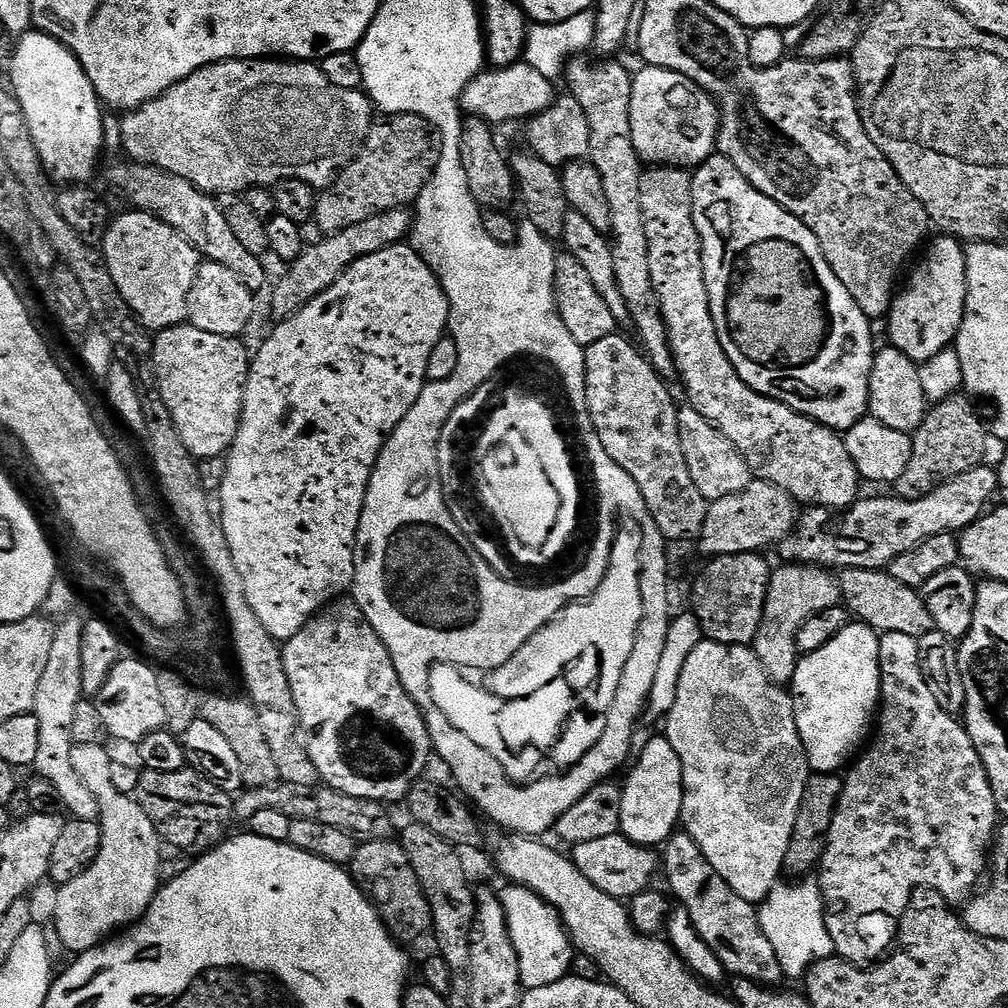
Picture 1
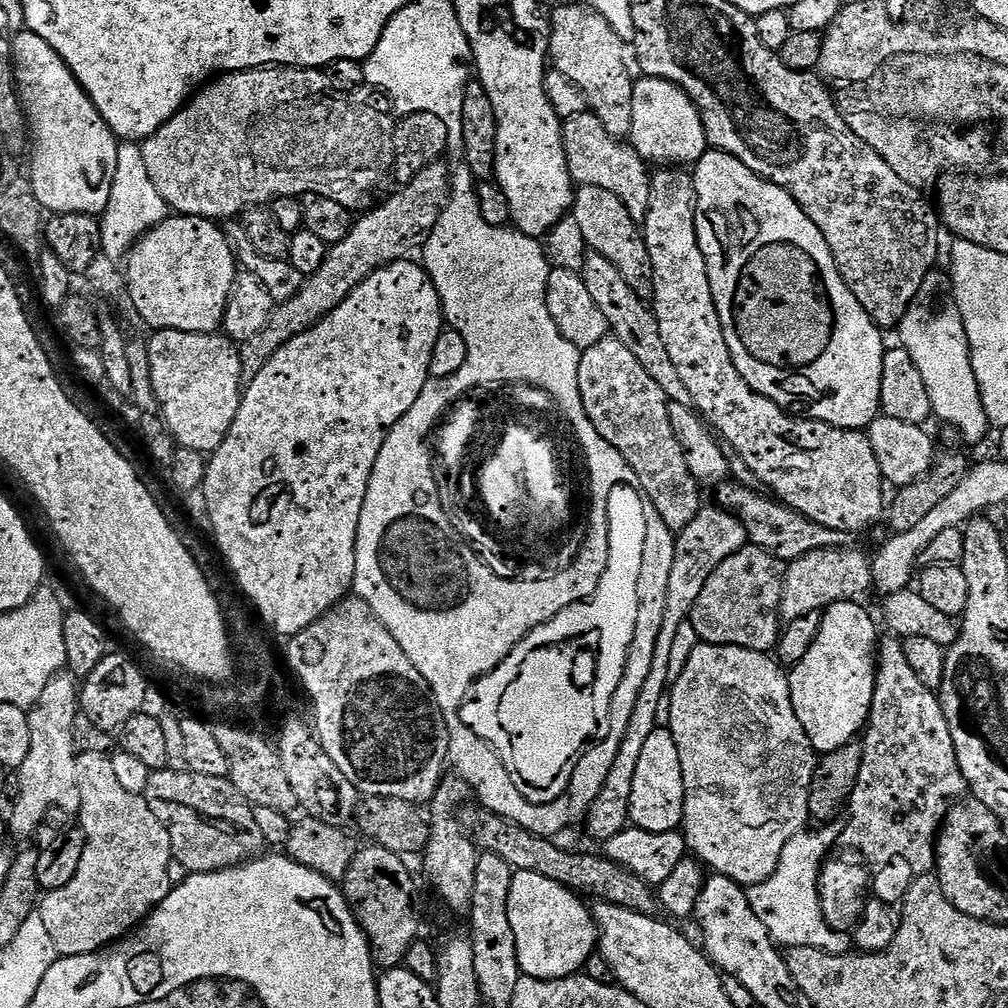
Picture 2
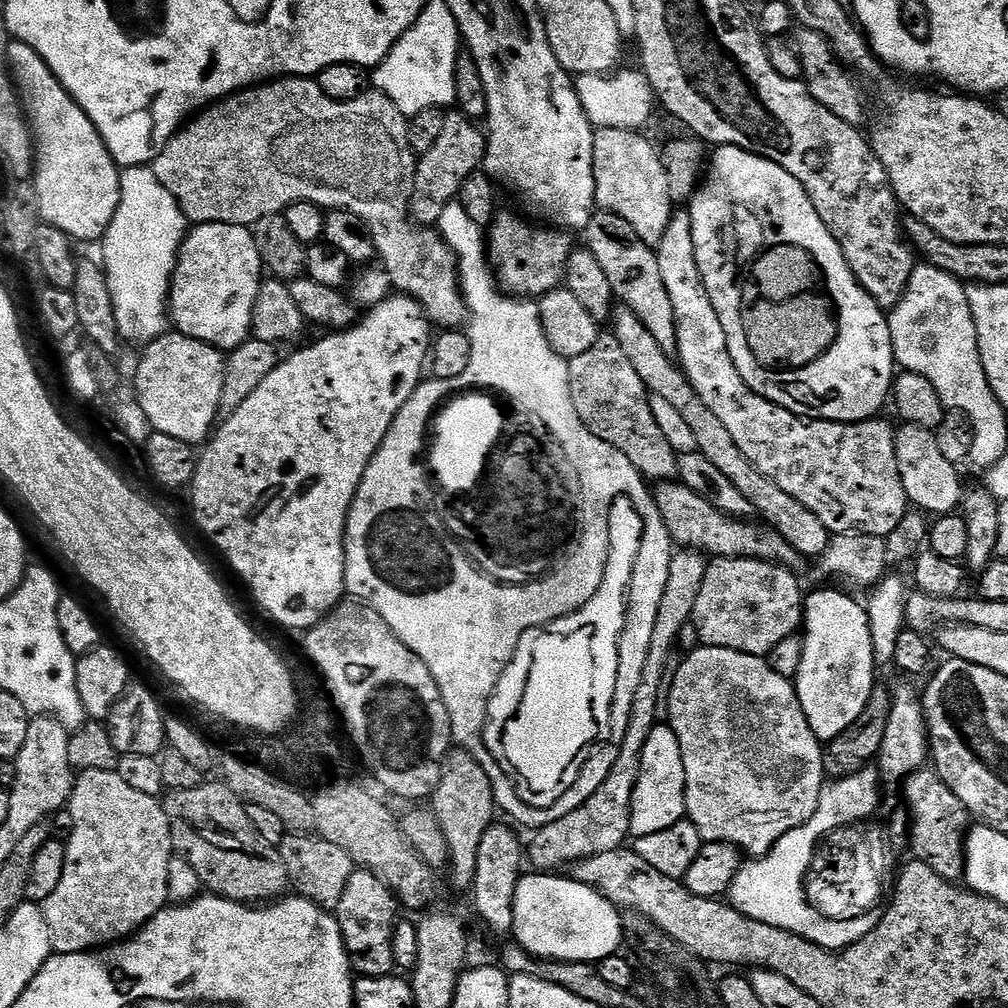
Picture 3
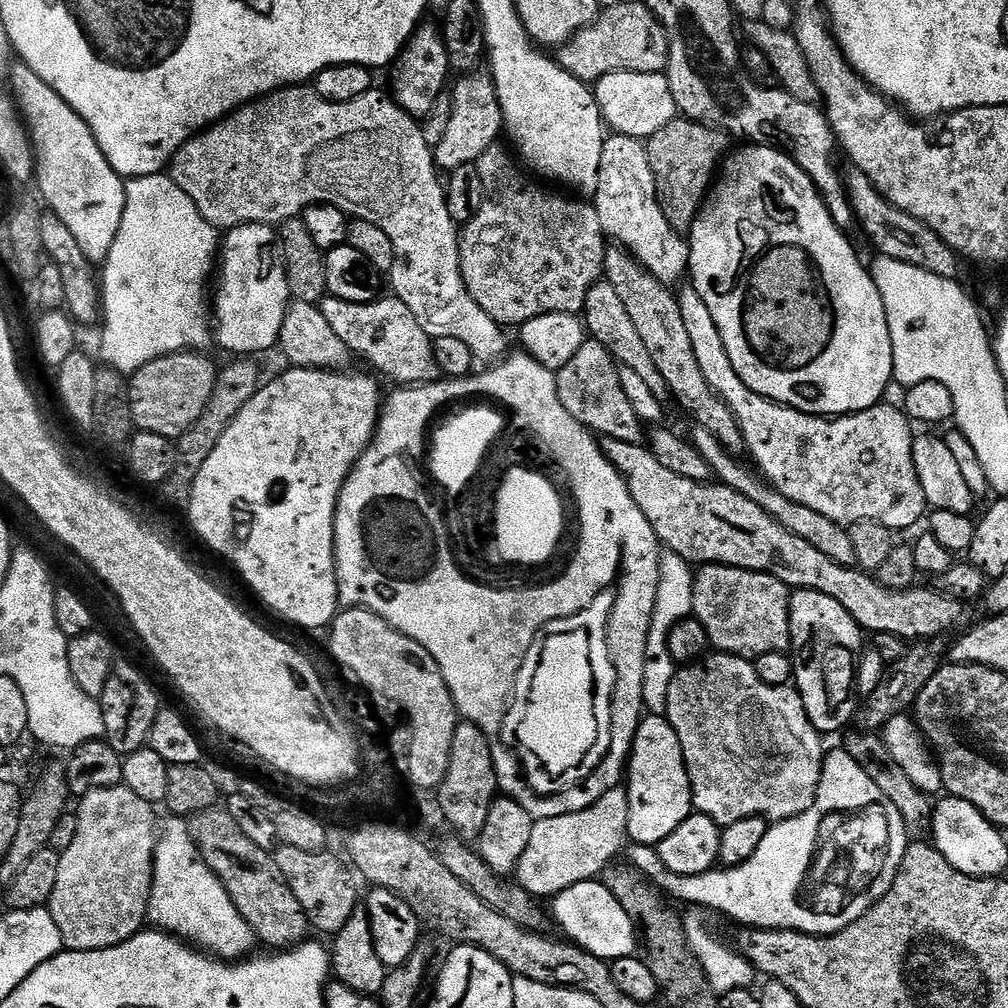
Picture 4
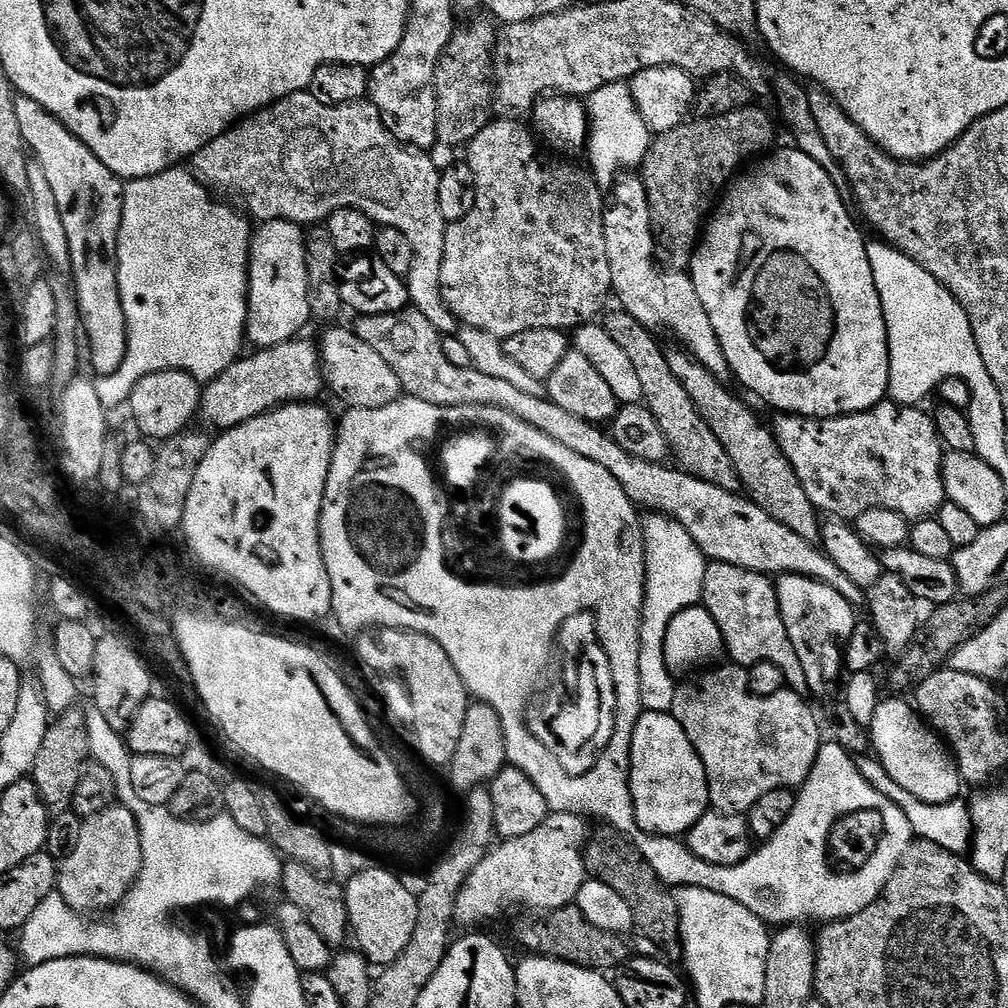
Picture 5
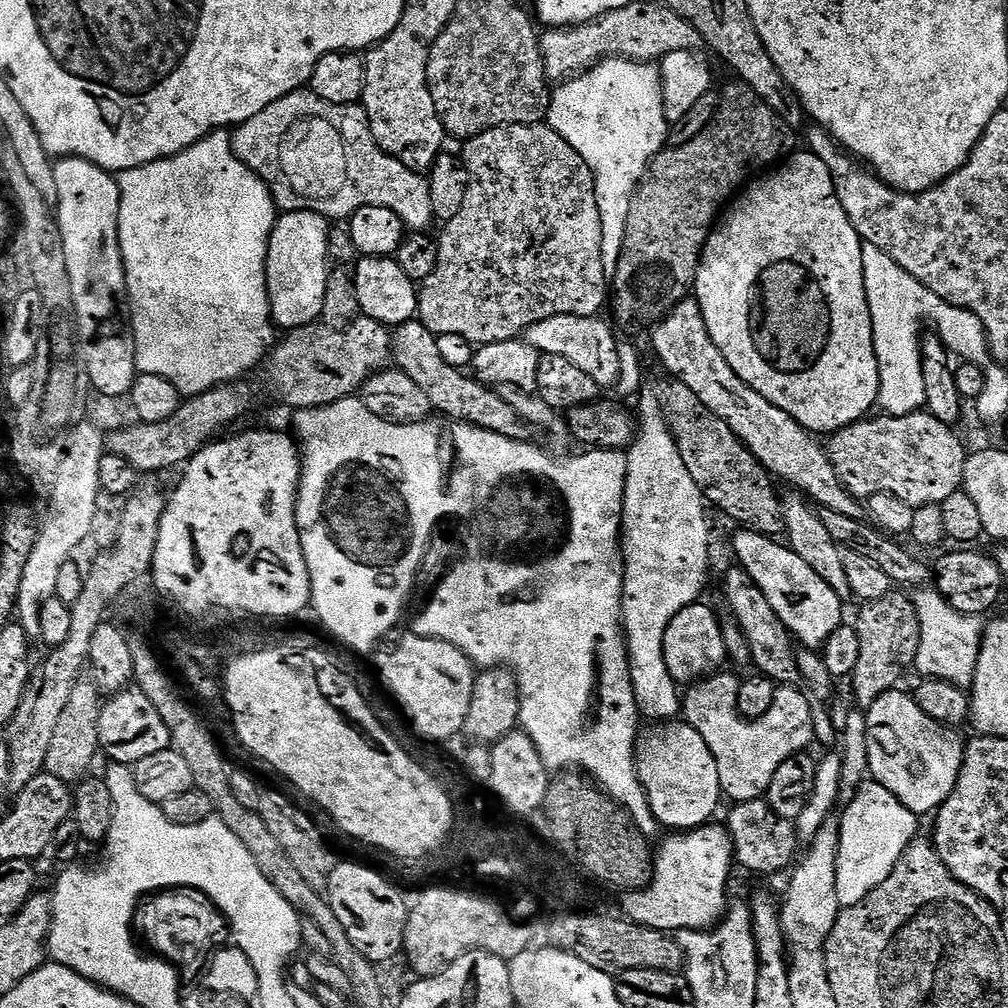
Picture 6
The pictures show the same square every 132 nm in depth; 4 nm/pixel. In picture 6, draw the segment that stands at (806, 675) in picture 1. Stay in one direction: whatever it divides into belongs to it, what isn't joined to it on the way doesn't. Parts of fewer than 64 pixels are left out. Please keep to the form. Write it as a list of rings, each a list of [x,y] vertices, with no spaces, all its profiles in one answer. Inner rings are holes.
[[[740,530],[732,540],[739,567],[757,583],[766,600],[773,607],[774,614],[803,647],[819,649],[838,630],[845,619],[842,598],[814,574],[798,554],[779,539],[763,536],[761,532]]]

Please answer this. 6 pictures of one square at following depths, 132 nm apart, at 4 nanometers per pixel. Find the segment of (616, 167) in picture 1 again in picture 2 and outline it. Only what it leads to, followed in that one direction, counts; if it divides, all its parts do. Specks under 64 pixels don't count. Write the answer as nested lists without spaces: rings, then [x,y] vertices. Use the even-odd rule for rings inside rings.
[[[587,3],[584,4],[564,4],[561,8],[551,9],[550,31],[548,34],[548,54],[550,64],[555,71],[566,74],[566,78],[575,88],[583,94],[587,107],[606,126],[610,135],[617,138],[628,138],[632,134],[632,123],[634,122],[634,75],[628,69],[628,64],[624,61],[624,48],[626,42],[610,30],[610,22],[606,22],[600,14],[592,9]]]

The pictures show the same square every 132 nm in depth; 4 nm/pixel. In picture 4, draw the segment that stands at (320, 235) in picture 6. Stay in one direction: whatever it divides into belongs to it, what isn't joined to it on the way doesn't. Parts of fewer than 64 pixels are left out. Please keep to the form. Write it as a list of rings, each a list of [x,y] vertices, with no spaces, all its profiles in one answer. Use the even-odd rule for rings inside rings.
[[[243,224],[223,233],[218,253],[218,275],[214,280],[214,340],[236,358],[256,358],[259,352],[275,349],[280,343],[282,322],[292,300],[284,258],[278,247],[278,232],[271,224]]]

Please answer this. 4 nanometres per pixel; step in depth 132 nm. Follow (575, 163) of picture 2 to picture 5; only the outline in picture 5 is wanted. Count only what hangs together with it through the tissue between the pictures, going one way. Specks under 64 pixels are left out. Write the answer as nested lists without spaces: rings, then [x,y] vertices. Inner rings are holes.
[[[636,174],[621,175],[611,189],[610,200],[604,210],[604,229],[612,292],[614,300],[620,303],[617,305],[638,318],[642,326],[653,330],[661,328],[676,336],[675,343],[683,346],[689,356],[720,380],[727,381],[730,369],[726,354],[718,342],[718,334],[714,334],[710,314],[706,314],[706,306],[702,306],[698,290],[694,290],[691,275],[684,270],[669,270],[658,263],[658,240],[652,227],[650,202],[643,179]]]

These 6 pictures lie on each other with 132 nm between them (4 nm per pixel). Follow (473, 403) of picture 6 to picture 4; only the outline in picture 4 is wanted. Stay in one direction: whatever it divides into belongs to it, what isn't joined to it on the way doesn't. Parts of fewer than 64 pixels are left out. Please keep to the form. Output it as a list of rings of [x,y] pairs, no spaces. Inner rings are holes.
[[[388,294],[388,297],[377,298],[366,302],[346,302],[337,296],[325,295],[320,301],[318,307],[322,318],[326,318],[326,322],[330,324],[330,330],[334,330],[334,334],[338,334],[338,338],[347,346],[349,353],[353,357],[361,356],[368,364],[373,364],[378,371],[384,376],[389,376],[396,386],[423,386],[425,384],[435,384],[441,379],[442,373],[438,362],[434,358],[434,350],[432,349],[433,339],[418,326],[414,315],[406,308],[402,301],[396,296]],[[603,437],[600,440],[600,448],[604,457],[614,465],[618,474],[626,482],[630,490],[630,498],[638,502],[638,510],[646,514],[646,522],[654,526],[654,534],[660,540],[661,545],[667,551],[678,554],[683,560],[687,560],[693,566],[706,564],[724,564],[727,567],[744,568],[746,571],[765,572],[778,578],[791,590],[814,590],[818,594],[827,594],[834,598],[834,602],[842,605],[842,610],[854,618],[854,622],[865,633],[894,634],[900,636],[906,642],[928,642],[933,638],[940,638],[943,632],[956,628],[964,620],[965,605],[959,600],[950,598],[946,594],[936,591],[935,587],[920,588],[887,588],[877,582],[875,575],[869,574],[859,567],[847,568],[831,558],[826,558],[810,542],[798,538],[798,534],[790,534],[786,526],[774,522],[762,506],[750,502],[738,490],[730,490],[725,484],[719,482],[701,482],[682,478],[682,474],[674,474],[674,470],[666,470],[658,458],[654,458],[651,447],[643,443],[622,442],[618,438]]]

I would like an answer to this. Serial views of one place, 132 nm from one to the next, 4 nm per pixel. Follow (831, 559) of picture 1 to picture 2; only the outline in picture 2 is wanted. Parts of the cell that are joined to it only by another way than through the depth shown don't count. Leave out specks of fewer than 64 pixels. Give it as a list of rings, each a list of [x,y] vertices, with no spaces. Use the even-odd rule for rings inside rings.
[[[725,482],[715,485],[714,492],[716,492],[715,503],[738,517],[749,541],[761,547],[762,550],[768,551],[774,558],[791,562],[819,548],[841,547],[841,533],[832,532],[826,526],[806,518],[800,512],[795,512],[779,499],[769,498],[763,491],[748,488],[744,484]]]

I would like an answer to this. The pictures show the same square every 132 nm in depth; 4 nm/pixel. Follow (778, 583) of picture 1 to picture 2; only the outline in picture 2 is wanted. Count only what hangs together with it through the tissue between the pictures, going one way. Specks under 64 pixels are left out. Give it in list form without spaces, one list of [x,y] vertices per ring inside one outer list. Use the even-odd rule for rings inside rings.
[[[847,546],[819,548],[787,565],[781,594],[781,621],[802,618],[802,614],[811,612],[823,613],[825,608],[838,602],[859,601],[860,595],[872,587],[872,562],[869,553]]]

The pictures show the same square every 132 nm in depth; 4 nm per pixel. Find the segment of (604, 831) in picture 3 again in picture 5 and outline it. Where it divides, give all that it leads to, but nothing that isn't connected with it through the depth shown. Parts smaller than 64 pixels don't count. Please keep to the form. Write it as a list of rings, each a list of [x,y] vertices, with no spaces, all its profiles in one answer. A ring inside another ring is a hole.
[[[552,812],[542,822],[542,826],[538,826],[538,830],[530,830],[530,834],[522,834],[522,838],[501,839],[474,867],[468,880],[458,890],[455,923],[465,924],[468,927],[465,929],[472,930],[475,924],[488,924],[506,915],[511,908],[533,908],[536,914],[547,914],[569,907],[577,899],[584,882],[589,879],[584,865],[584,850],[590,839],[588,824],[589,821],[583,816]]]

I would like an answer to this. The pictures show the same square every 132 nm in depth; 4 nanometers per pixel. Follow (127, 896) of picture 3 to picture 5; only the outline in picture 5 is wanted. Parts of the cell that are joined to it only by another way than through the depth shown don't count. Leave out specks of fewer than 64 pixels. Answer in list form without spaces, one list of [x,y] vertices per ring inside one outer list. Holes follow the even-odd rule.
[[[113,806],[102,810],[96,816],[89,816],[83,821],[78,846],[74,854],[58,864],[58,894],[61,898],[81,914],[108,914],[117,904],[121,904],[126,894],[136,883],[140,870],[144,866],[142,858],[142,838],[140,827],[134,814],[123,806]]]

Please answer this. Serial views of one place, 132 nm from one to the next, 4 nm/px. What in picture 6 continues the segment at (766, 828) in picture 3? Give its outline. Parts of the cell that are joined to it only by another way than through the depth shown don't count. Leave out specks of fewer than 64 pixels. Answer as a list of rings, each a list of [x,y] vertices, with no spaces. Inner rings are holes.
[[[719,675],[707,677],[691,685],[683,693],[682,720],[683,723],[694,726],[694,730],[702,734],[706,746],[710,746],[710,754],[714,754],[718,762],[721,793],[727,799],[729,796],[732,802],[759,800],[767,793],[774,774],[778,774],[778,766],[782,766],[782,762],[786,762],[791,756],[801,755],[805,750],[811,749],[808,747],[814,744],[814,722],[811,721],[808,696],[799,687],[777,687],[774,706],[770,706],[770,710],[766,710],[766,714],[762,714],[762,718],[757,720],[736,718],[732,724],[732,736],[728,736],[728,724],[720,720],[720,679]]]

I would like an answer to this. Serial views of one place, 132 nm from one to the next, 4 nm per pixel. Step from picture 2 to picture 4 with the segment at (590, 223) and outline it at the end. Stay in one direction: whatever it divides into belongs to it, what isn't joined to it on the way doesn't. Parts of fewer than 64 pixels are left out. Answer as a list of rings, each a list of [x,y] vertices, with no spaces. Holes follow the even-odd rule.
[[[614,244],[605,249],[604,273],[604,278],[614,286],[618,298],[622,298],[626,305],[626,314],[630,314],[650,358],[654,358],[654,366],[658,366],[658,374],[662,374],[671,399],[676,399],[681,410],[689,412],[696,419],[695,427],[710,430],[710,434],[714,434],[714,438],[718,438],[718,442],[722,442],[728,452],[743,453],[744,435],[738,426],[736,415],[730,410],[728,403],[708,385],[706,378],[702,378],[698,357],[694,355],[694,346],[686,331],[686,322],[682,322],[677,293],[661,280],[654,279],[621,245]]]

